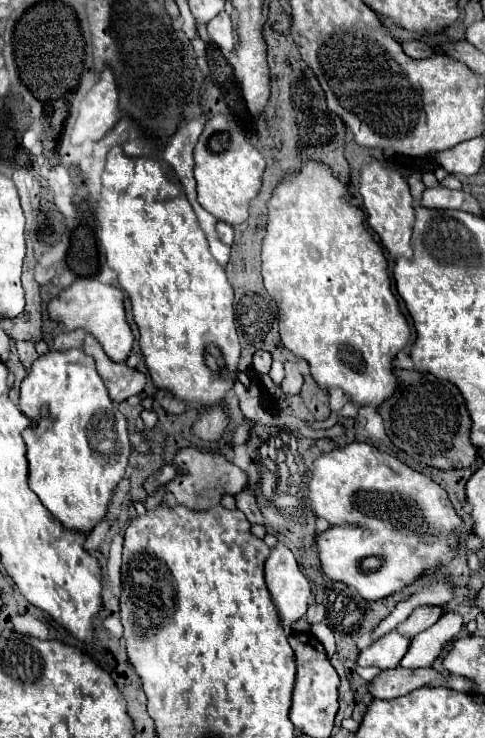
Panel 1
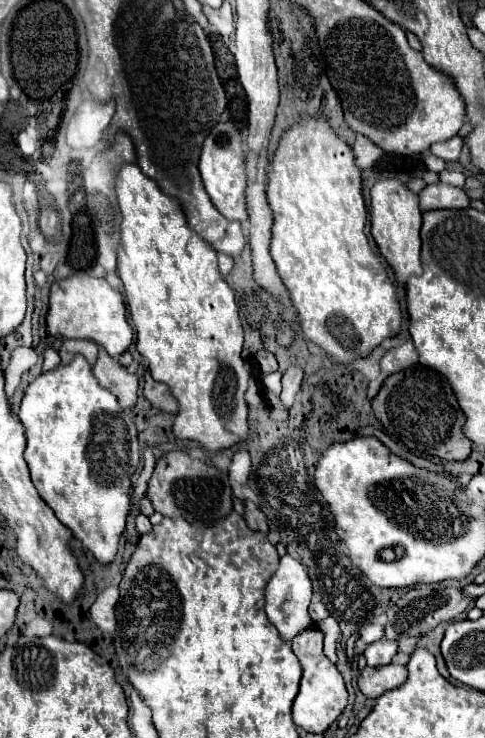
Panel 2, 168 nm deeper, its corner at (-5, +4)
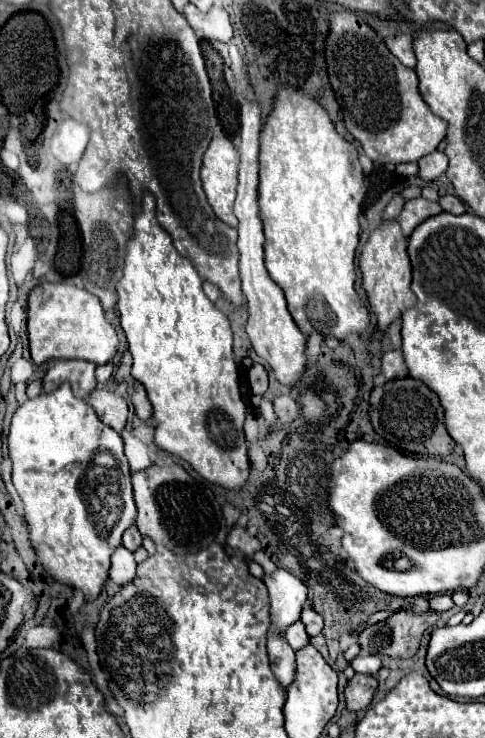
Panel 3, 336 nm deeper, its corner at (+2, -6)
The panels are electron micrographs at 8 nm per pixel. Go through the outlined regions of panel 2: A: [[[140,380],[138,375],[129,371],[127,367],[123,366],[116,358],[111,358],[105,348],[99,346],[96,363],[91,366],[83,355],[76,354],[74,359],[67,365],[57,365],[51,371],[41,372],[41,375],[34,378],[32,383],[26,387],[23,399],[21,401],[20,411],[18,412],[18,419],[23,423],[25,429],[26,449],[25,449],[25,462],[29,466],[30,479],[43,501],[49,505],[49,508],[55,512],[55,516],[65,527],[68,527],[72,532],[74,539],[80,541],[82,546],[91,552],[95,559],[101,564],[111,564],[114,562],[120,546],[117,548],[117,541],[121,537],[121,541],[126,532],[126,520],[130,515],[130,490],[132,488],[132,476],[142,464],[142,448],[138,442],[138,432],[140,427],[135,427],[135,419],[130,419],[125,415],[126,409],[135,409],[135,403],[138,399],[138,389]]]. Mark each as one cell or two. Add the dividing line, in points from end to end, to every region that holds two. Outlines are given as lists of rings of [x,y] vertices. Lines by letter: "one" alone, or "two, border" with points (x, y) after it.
A: two, border (92, 366), (92, 373), (95, 379), (125, 409)

